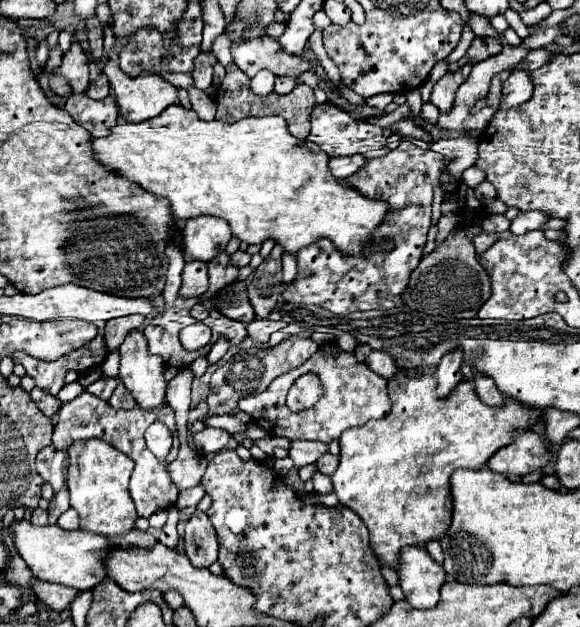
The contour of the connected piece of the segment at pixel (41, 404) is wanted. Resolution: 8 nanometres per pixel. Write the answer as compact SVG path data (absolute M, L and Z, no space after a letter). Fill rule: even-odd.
M38 386L32 388L30 396L32 396L32 400L38 404L38 408L40 408L48 418L52 418L52 416L58 412L58 408L60 408L60 400L58 400L56 396L48 394L46 390L38 388Z

